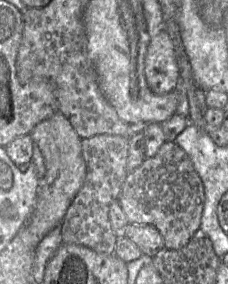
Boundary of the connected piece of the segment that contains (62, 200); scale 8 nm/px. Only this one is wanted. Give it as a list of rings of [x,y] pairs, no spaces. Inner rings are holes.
[[[60,111],[38,123],[30,136],[41,151],[46,172],[39,180],[36,206],[27,225],[30,232],[42,240],[52,229],[62,224],[68,207],[83,186],[86,165],[82,156],[82,139]]]

